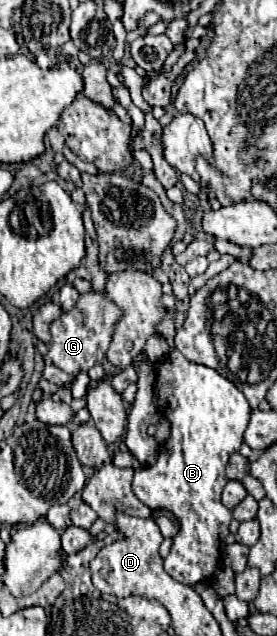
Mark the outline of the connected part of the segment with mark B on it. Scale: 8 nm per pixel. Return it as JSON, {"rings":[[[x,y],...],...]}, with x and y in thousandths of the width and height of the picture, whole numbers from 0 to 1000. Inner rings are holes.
{"rings":[[[599,486],[563,514],[563,524],[614,542],[606,561],[570,571],[563,612],[570,643],[621,665],[621,681],[578,703],[563,731],[491,737],[477,769],[542,800],[614,800],[643,813],[650,835],[628,844],[614,873],[592,879],[592,895],[635,914],[708,920],[773,904],[816,860],[809,847],[823,841],[838,803],[794,788],[801,769],[823,759],[809,737],[830,715],[874,700],[874,684],[895,671],[910,643],[845,602],[744,574],[686,571],[628,546],[628,527],[643,511],[657,511],[657,498],[657,489]]]}

